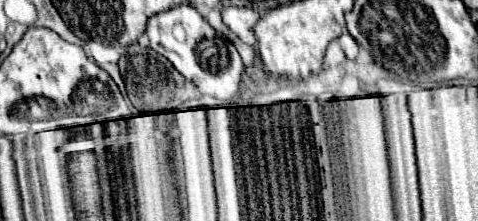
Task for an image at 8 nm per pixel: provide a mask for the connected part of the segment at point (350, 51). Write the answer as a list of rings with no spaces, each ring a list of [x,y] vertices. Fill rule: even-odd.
[[[347,31],[339,37],[339,43],[341,43],[341,47],[343,47],[347,59],[355,59],[355,57],[357,57],[357,53],[359,53],[359,45],[357,45],[357,41],[355,41]]]

